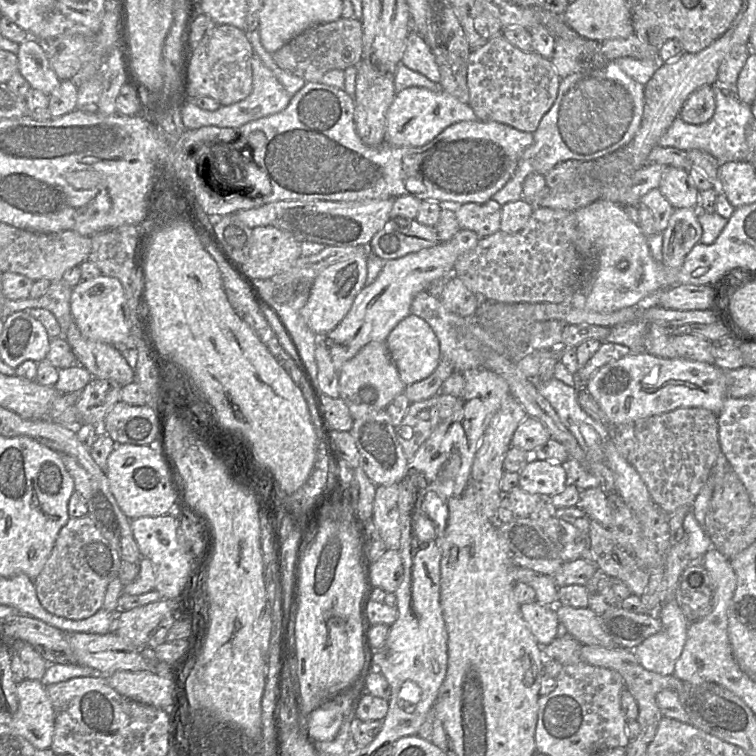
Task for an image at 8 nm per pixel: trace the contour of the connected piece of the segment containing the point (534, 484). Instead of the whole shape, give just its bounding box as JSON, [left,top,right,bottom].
[519,458,568,498]

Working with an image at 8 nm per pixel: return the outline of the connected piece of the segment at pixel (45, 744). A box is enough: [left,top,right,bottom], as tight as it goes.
[8,680,55,750]

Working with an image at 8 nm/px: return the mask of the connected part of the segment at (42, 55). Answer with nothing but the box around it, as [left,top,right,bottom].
[16,37,61,95]

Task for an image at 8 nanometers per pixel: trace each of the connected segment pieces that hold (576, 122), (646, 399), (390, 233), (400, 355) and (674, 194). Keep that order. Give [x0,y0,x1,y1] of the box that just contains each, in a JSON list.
[[492,61,645,206],[584,352,728,425],[369,219,440,261],[386,314,440,386],[658,166,699,209]]

